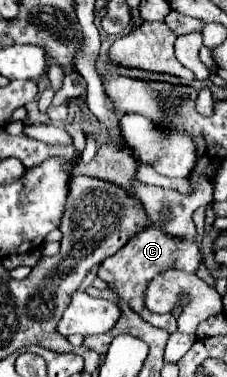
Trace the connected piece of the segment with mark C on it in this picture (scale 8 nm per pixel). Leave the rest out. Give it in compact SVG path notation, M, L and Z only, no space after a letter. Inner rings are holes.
M150 223L148 227L140 229L116 255L104 259L98 267L98 277L104 279L106 283L114 283L116 291L120 291L120 297L124 297L128 301L128 305L134 311L140 311L140 315L144 315L144 319L153 326L164 329L172 334L176 331L176 317L172 313L152 313L146 309L144 305L144 293L148 283L158 277L160 273L164 273L166 269L180 269L180 271L190 271L196 273L200 267L200 251L198 245L192 243L192 239L174 239L172 235L168 235L166 231L162 231L160 225Z

